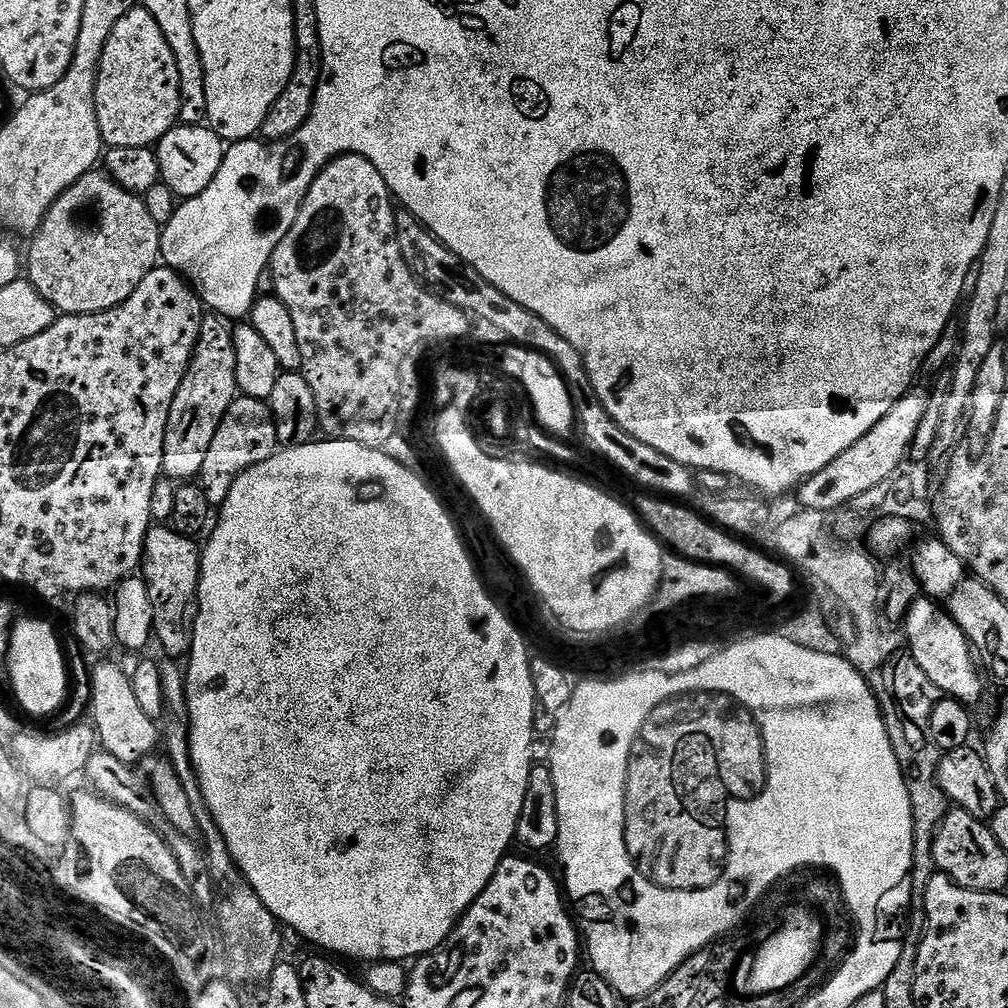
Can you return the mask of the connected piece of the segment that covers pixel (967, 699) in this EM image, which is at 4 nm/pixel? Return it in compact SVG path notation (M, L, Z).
M918 598L913 602L903 618L902 631L914 662L922 666L926 678L930 678L934 686L938 686L941 694L959 700L965 706L973 706L972 704L983 698L984 680L980 677L981 669L978 667L974 649L958 622L954 622L954 618L943 611L936 601Z

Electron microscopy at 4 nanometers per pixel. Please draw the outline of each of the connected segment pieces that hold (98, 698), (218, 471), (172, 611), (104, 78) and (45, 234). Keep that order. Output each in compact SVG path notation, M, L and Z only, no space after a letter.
M100 664L91 669L92 694L90 697L90 720L94 725L101 749L123 764L129 766L139 765L149 759L152 752L162 740L162 732L157 721L152 720L142 710L138 697L134 695L132 677L127 671L123 672L116 664Z
M237 395L218 426L218 434L214 434L214 442L210 442L210 450L206 450L206 462L202 462L198 485L212 506L224 504L230 494L230 486L236 484L237 478L246 470L258 466L258 462L266 462L266 458L277 450L271 407L263 400Z
M153 526L148 529L144 543L142 579L148 587L154 606L152 634L165 657L179 661L192 651L192 624L196 621L196 595L200 586L200 558L197 541L183 536L172 526Z
M143 6L134 7L124 18L119 19L106 41L105 49L102 50L96 87L96 109L98 126L105 145L108 148L152 148L159 144L170 129L177 127L180 119L179 101L178 62L174 62L174 54L166 42L166 34L158 30L158 22L154 22L154 18Z
M104 170L87 172L70 190L66 190L54 202L46 214L42 226L31 237L26 252L26 278L65 316L98 314L126 302L134 290L161 263L160 233L162 226L154 222L150 210L146 210L143 195L126 190Z

